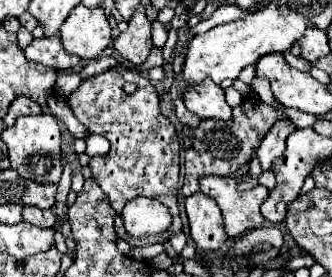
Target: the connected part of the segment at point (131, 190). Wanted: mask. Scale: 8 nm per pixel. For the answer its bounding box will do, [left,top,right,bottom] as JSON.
[69,66,181,246]

